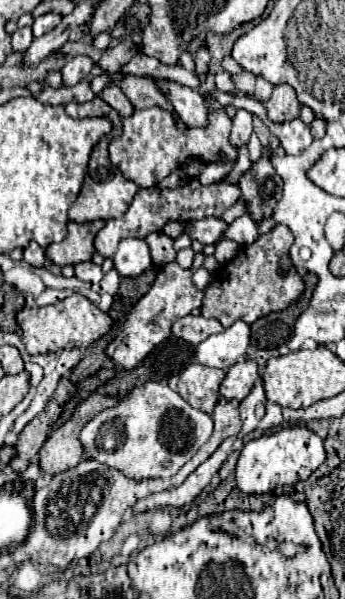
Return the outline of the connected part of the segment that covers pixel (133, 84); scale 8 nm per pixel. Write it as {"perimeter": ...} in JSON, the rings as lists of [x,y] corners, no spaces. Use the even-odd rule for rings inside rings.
{"perimeter":[[[127,75],[121,81],[121,91],[125,93],[125,97],[131,101],[131,105],[135,109],[147,109],[147,107],[163,107],[169,109],[171,113],[175,113],[171,109],[171,103],[165,99],[165,95],[155,87],[155,83],[147,77],[135,77],[135,75]]]}

